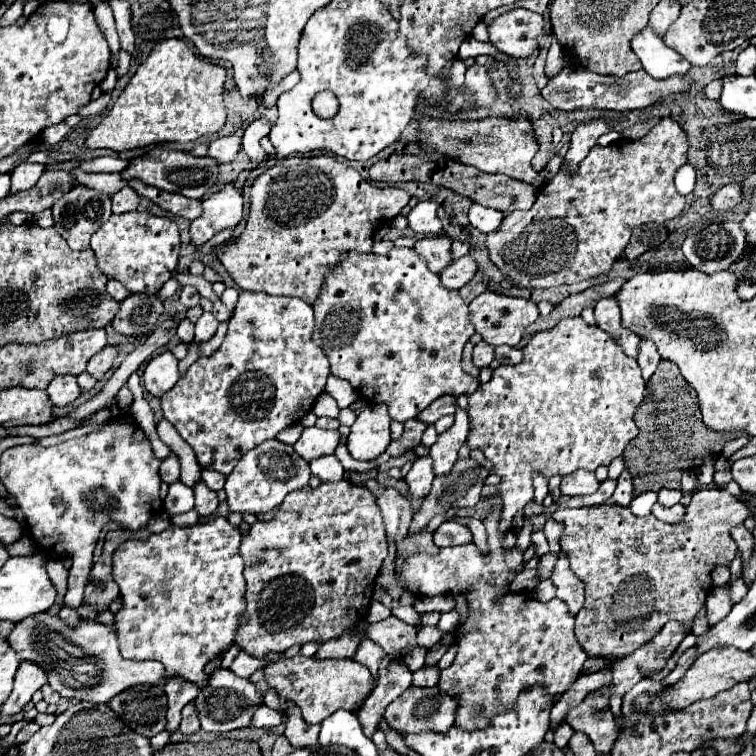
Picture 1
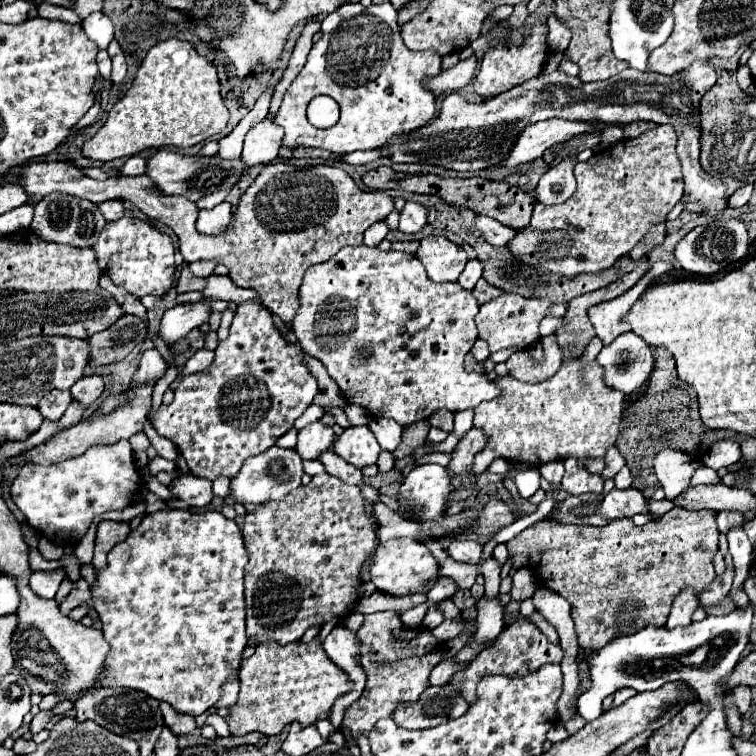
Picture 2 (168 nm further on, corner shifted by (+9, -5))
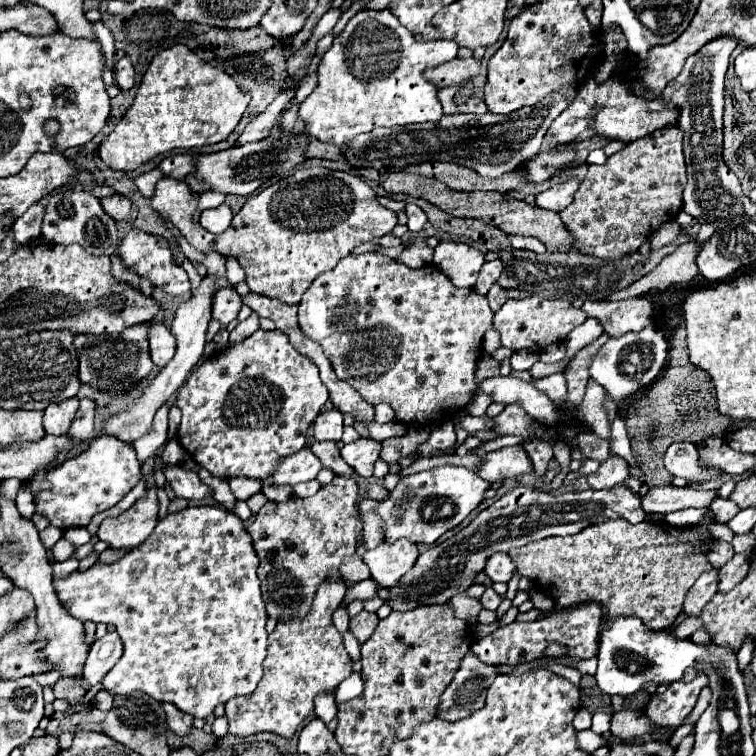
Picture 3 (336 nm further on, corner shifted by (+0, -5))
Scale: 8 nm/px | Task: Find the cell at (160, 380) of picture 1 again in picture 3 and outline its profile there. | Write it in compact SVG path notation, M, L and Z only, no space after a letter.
M153 323L147 327L149 353L157 367L165 367L175 355L175 339L165 323Z

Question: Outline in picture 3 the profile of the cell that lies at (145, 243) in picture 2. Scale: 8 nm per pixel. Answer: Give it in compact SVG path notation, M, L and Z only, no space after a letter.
M133 229L119 245L117 249L117 255L123 259L125 265L129 265L131 269L137 271L137 275L141 277L147 277L155 287L163 289L167 295L185 295L191 291L191 283L189 283L189 277L185 273L183 267L179 267L175 261L173 261L173 253L171 253L171 247L169 247L169 241L161 239L161 237L153 237L153 235L147 235L139 229Z

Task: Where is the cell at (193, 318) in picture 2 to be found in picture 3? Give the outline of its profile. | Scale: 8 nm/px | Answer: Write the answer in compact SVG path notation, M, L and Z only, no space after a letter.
M225 287L213 299L213 319L221 321L221 325L227 325L239 315L241 305L241 295L233 287Z

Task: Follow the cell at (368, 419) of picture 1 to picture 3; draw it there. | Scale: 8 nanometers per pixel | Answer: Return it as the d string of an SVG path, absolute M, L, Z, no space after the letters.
M359 439L341 449L343 461L359 475L359 477L373 477L373 465L379 459L381 443L373 439Z

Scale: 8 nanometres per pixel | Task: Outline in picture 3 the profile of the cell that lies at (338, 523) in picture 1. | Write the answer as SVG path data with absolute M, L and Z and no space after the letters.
M335 477L331 485L325 485L317 491L317 495L299 499L291 497L285 503L273 503L269 501L261 511L257 513L255 521L247 527L247 533L251 535L255 553L259 557L259 579L261 579L261 591L263 599L267 601L267 613L269 617L281 621L287 617L305 617L311 609L313 597L317 587L327 581L327 579L337 579L339 575L339 565L343 559L351 557L357 553L357 539L361 533L361 519L359 519L359 509L357 501L361 501L359 487L353 479L349 477Z

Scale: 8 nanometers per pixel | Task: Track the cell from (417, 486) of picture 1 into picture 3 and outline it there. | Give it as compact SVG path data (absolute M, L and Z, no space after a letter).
M441 465L403 477L395 489L389 491L387 499L379 501L375 507L385 533L383 541L395 543L397 539L411 539L411 543L433 545L445 531L457 527L473 509L477 509L489 487L491 483L477 473L455 465Z

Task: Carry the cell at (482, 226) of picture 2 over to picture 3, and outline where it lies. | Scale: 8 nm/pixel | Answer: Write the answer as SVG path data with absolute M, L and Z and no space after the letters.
M511 235L511 245L515 249L527 249L527 251L533 251L533 253L543 253L545 251L545 245L537 239L531 239L531 237L519 237L519 235Z

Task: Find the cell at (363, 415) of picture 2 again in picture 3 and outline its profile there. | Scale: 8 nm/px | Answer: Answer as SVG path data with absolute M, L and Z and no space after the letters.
M375 405L375 421L389 423L395 419L395 411L389 405Z

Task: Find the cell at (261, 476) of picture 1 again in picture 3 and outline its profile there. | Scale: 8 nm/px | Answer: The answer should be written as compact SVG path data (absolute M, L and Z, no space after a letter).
M309 447L285 457L279 461L277 471L267 479L271 485L297 485L303 481L311 481L323 469L321 461L311 453Z

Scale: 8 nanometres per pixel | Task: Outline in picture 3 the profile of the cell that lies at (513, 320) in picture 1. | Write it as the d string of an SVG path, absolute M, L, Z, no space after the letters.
M525 297L525 299L509 299L493 317L493 327L501 335L501 345L513 351L531 349L541 353L545 347L553 343L565 341L565 337L581 323L585 323L587 315L581 309L575 309L569 301L563 299L543 299L543 297Z

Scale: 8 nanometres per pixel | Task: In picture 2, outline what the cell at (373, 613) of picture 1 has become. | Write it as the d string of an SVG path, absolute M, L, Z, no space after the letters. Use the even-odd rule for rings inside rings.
M392 611L364 615L364 623L358 629L360 641L360 663L366 671L366 689L358 701L354 701L344 715L342 725L356 737L358 733L368 735L378 719L390 717L400 701L416 701L428 687L428 675L434 665L442 659L442 645L424 627L408 629L400 623L400 615ZM428 655L428 661L420 661Z

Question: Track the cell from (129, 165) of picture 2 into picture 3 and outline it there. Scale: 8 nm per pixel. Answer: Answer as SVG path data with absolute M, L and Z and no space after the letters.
M179 153L179 155L167 157L161 161L159 169L173 179L183 179L185 175L193 173L193 167L195 167L193 157L195 157L195 153Z

